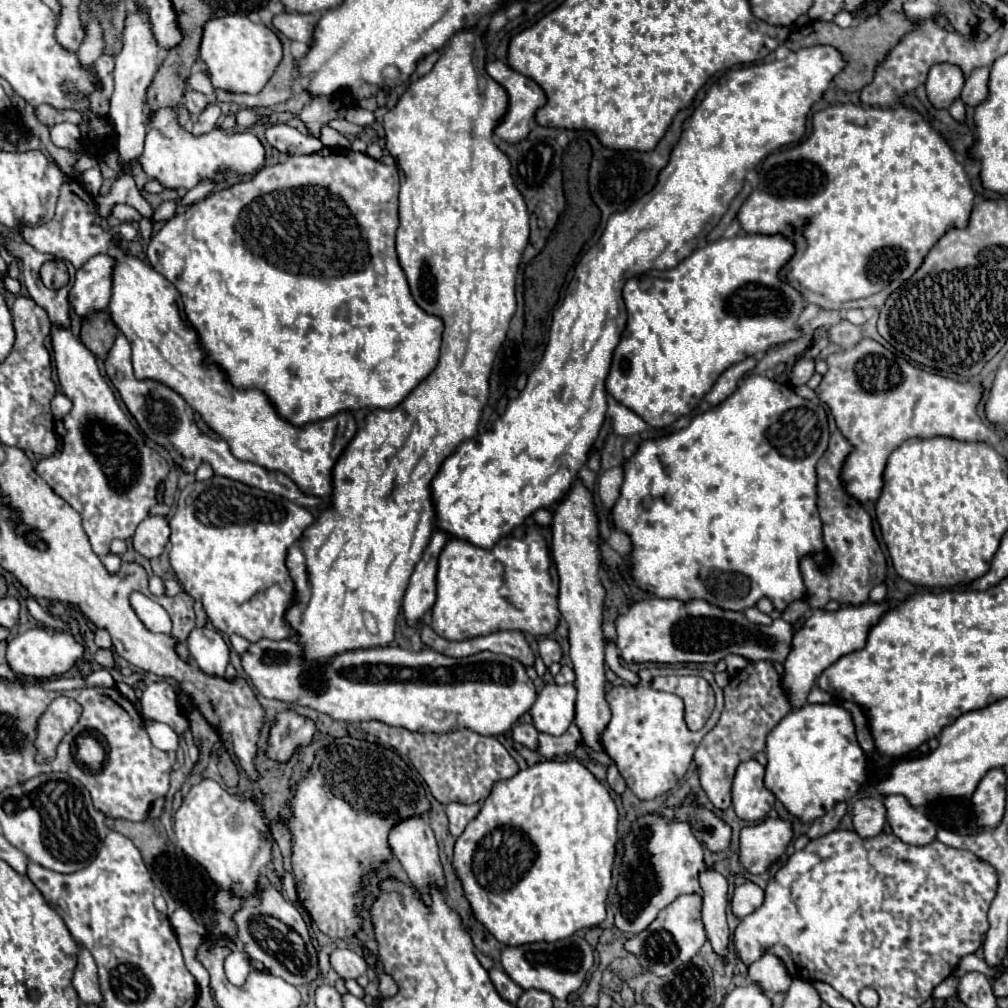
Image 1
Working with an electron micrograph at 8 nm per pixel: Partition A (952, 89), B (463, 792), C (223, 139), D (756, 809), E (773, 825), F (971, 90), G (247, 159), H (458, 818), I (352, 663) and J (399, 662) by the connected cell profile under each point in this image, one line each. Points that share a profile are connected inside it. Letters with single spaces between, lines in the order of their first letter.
A
B
C G
D
E
F
H
I J

